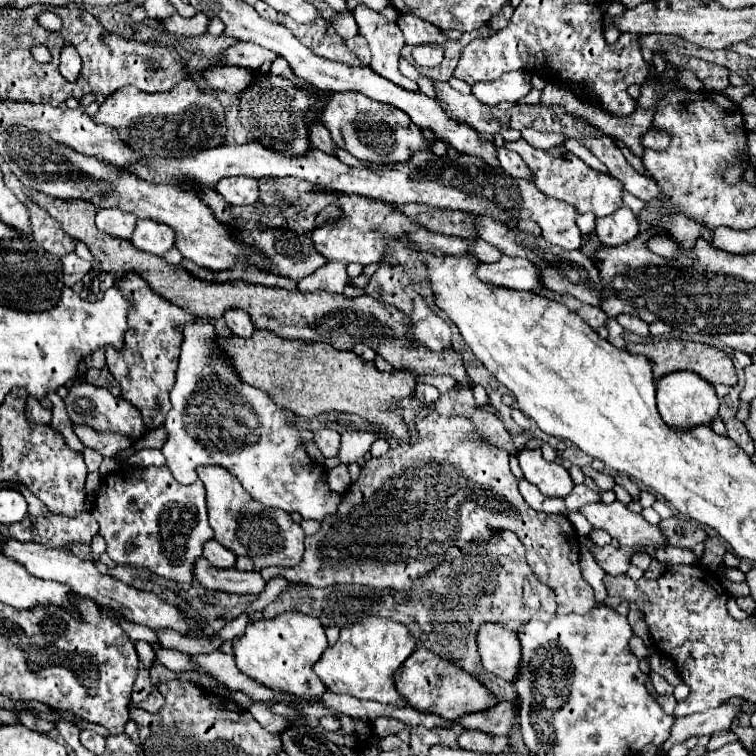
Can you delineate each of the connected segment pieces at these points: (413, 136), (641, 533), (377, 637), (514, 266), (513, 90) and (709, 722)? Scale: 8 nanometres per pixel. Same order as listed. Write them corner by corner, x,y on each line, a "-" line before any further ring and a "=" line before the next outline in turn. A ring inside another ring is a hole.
334,93
322,111
322,125
332,133
336,145
356,159
364,161
408,161
416,151
434,151
436,155
446,155
446,145
442,141
426,141
424,133
410,121
406,113
394,109
392,105
374,101
362,93
=
620,501
612,505
588,503
580,513
596,527
608,531
614,539
624,545
664,545
664,537
658,525
650,525
642,515
632,513
=
370,617
340,631
340,639
324,651
314,665
314,673
328,691
346,693
358,699
372,699
384,705
406,705
400,693
394,689
392,677
404,659
414,651
414,639
402,623
=
502,255
496,263
482,263
478,265
478,277
482,281
510,287
510,289
524,289
524,291
540,291
544,289
542,281
538,281
538,269
530,265
530,261
522,257
506,257
=
510,71
502,75
498,81
486,81
482,85
472,87
472,95
484,105
498,105
502,101
516,103
524,99
530,91
530,75
526,71
=
720,705
716,709
708,709
702,713
692,713
674,721
670,737
664,741
664,751
668,751
674,743
682,743
690,735
712,735
724,729
730,729
730,723
736,719
740,711
748,707
732,707

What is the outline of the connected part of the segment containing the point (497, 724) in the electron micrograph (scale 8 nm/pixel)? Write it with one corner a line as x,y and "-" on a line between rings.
502,701
486,711
462,715
458,723
464,729
476,729
490,735
506,735
514,723
514,705
508,701

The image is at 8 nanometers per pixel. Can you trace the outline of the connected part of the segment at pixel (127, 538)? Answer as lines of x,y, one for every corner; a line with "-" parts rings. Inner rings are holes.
120,467
102,479
94,517
106,539
106,555
116,563
144,567
178,583
194,583
192,565
202,557
202,543
212,539
204,483
180,485
168,467
-
126,545
134,545
128,553

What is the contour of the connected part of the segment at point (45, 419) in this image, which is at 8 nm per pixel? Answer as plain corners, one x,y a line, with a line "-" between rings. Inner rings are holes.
26,399
26,417
30,417
30,421
34,423
40,423
40,425
46,425
50,423
50,417
52,417
52,411
44,409
36,399

